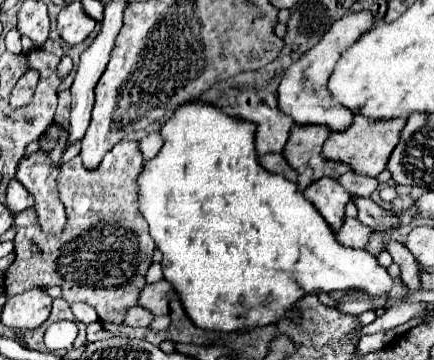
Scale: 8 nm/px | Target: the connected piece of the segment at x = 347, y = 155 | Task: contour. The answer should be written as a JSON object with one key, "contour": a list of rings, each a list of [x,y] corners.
{"contour":[[[357,114],[351,128],[343,130],[343,132],[331,132],[331,136],[327,138],[325,146],[323,146],[323,154],[329,160],[341,160],[347,162],[355,172],[365,174],[365,176],[377,176],[379,172],[385,170],[387,160],[391,156],[391,152],[395,150],[397,142],[399,142],[399,134],[405,128],[403,118],[395,118],[395,120],[371,120],[363,114]]]}

